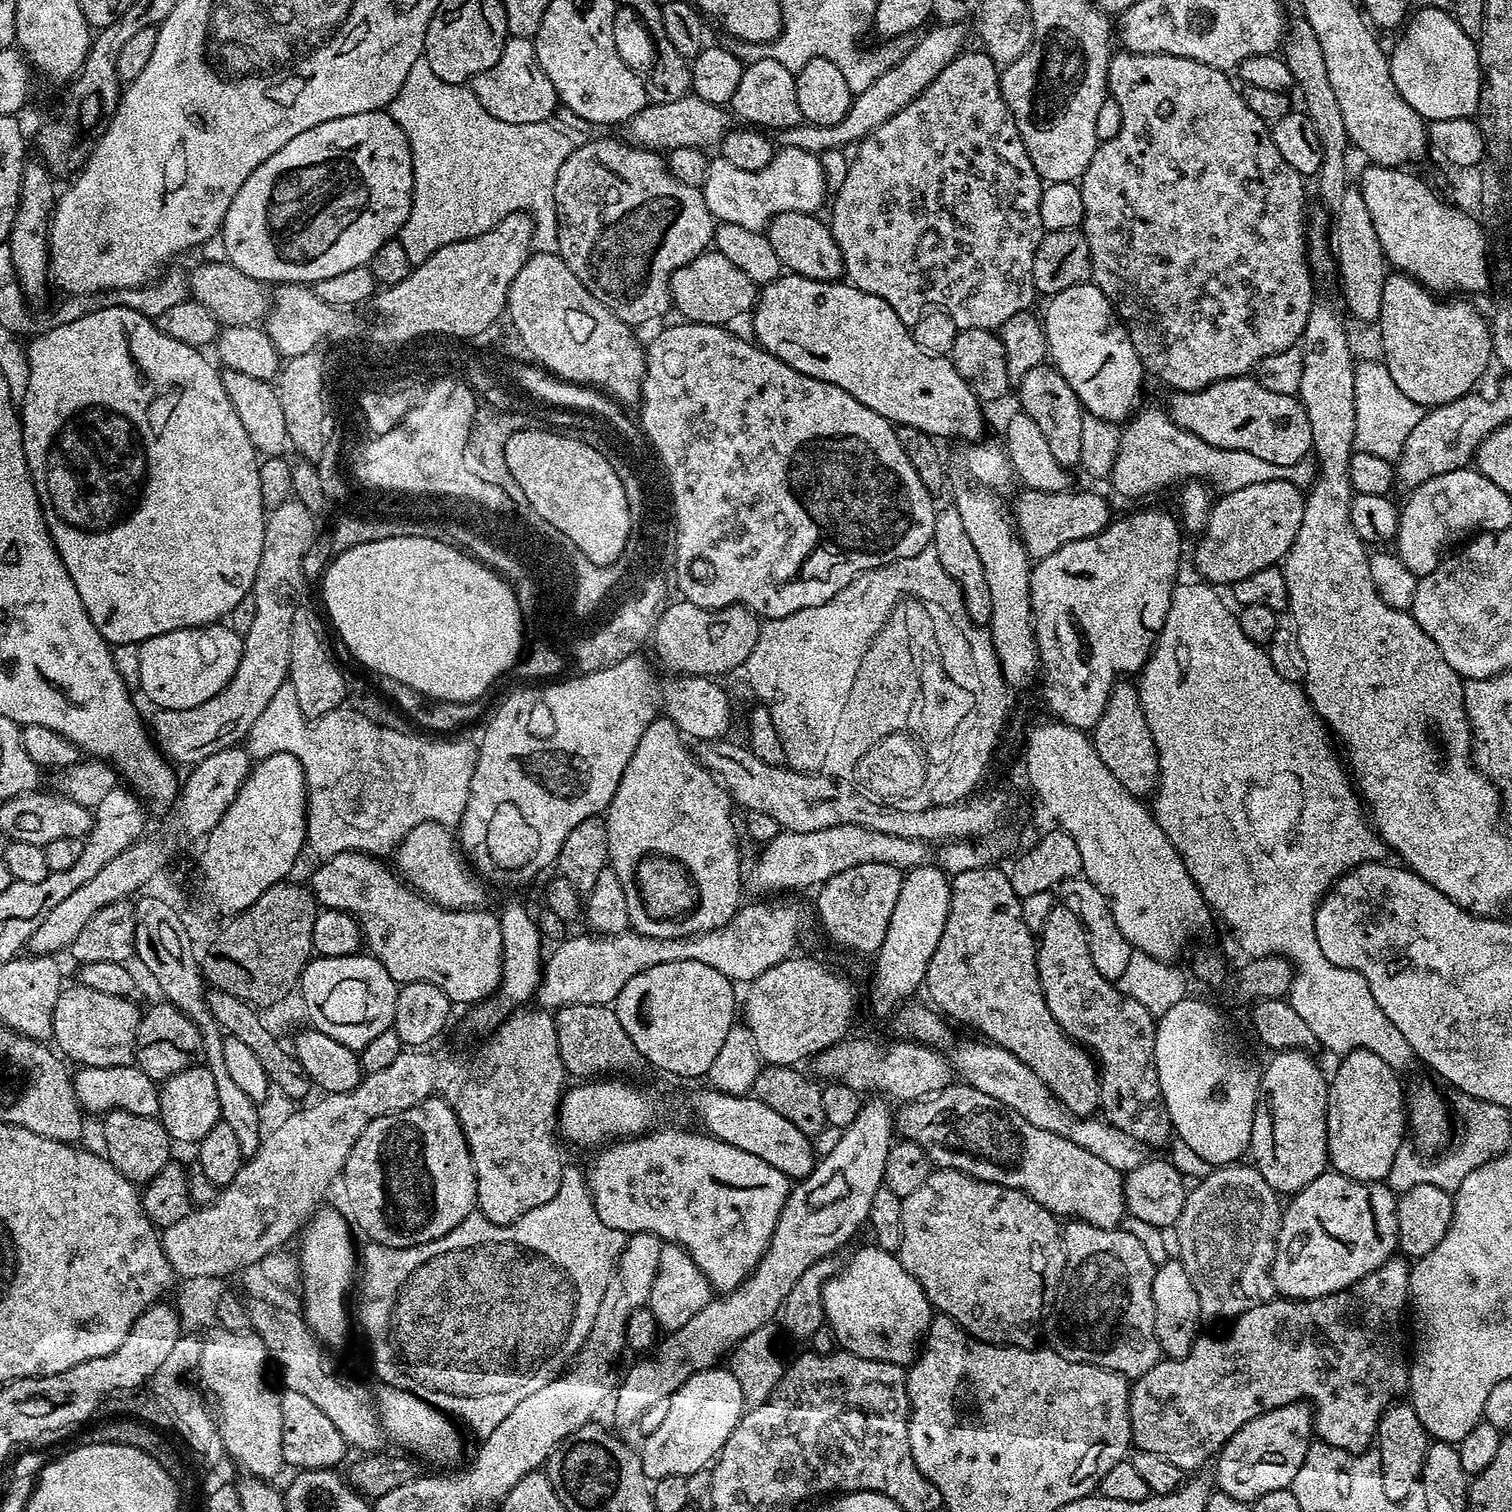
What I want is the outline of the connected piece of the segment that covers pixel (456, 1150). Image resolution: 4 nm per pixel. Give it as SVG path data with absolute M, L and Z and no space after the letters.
M429 1098L405 1112L372 1120L346 1158L342 1184L343 1180L351 1223L355 1227L357 1224L371 1243L383 1244L386 1248L414 1248L437 1240L457 1228L477 1207L472 1154L454 1110L443 1098Z

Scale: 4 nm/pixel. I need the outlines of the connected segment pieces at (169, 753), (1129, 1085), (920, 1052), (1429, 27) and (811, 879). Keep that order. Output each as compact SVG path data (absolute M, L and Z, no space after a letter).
M295 498L271 509L267 515L263 530L262 559L258 564L250 593L254 598L257 613L254 614L253 625L244 636L243 654L239 659L234 678L214 698L208 699L203 704L187 707L186 710L157 709L152 724L150 720L150 730L157 747L171 761L191 766L224 747L243 741L259 715L266 710L267 703L274 698L278 687L287 683L290 664L290 626L294 622L294 610L303 601L301 598L306 586L302 559L307 556L316 540L316 522L318 522L317 517Z
M1053 906L1046 922L1039 930L1036 945L1036 965L1040 975L1042 994L1054 1022L1062 1029L1069 1040L1086 1042L1094 1053L1100 1070L1100 1106L1103 1119L1115 1128L1126 1130L1134 1138L1144 1141L1145 1145L1164 1144L1170 1136L1170 1121L1164 1108L1164 1099L1158 1086L1158 1070L1154 1058L1154 1038L1156 1020L1134 998L1130 998L1113 981L1107 980L1095 969L1090 956L1090 942L1087 930L1079 920L1078 914L1063 906Z
M845 1038L839 1044L830 1046L818 1053L811 1061L812 1068L821 1076L824 1082L839 1082L850 1086L855 1092L868 1094L873 1088L873 1093L885 1094L893 1098L897 1096L900 1102L915 1102L929 1096L935 1096L954 1080L954 1069L951 1063L940 1057L939 1051L915 1042L899 1042L900 1044L875 1044L872 1040L852 1040Z
M1420 8L1411 13L1410 19L1403 25L1399 33L1400 41L1390 48L1390 70L1394 78L1394 86L1398 86L1398 94L1419 116L1425 121L1449 120L1450 118L1471 117L1474 112L1474 84L1472 88L1472 72L1479 69L1480 54L1477 41L1472 40L1458 26L1456 19L1452 17L1451 11L1444 8Z
M830 826L830 830L809 832L781 831L759 849L760 857L752 868L752 884L756 888L812 888L826 883L834 874L850 870L866 862L882 862L901 870L918 868L929 859L929 845L923 840L898 838L898 834L882 834L866 826Z

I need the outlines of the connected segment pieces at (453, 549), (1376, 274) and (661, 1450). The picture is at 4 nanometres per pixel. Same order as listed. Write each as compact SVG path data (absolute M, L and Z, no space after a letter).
M414 535L402 538L382 538L378 542L362 542L350 550L335 553L334 559L336 561L324 572L325 609L323 608L323 611L338 640L338 635L340 635L341 642L348 647L349 654L358 663L365 664L370 671L377 672L377 677L394 678L398 682L410 686L415 692L420 692L423 696L428 697L429 700L470 703L479 701L484 696L483 692L499 676L506 675L515 664L517 667L522 656L520 643L523 642L524 636L526 637L526 632L522 627L520 606L514 588L500 573L493 571L483 561L476 559L463 548L450 545L446 541L435 540L429 536Z
M1349 186L1349 188L1346 190L1345 197L1342 198L1342 206L1336 209L1336 215L1334 218L1334 260L1335 263L1338 265L1338 272L1340 268L1340 284L1342 287L1344 287L1344 304L1346 307L1348 307L1349 312L1347 312L1347 315L1349 317L1351 317L1350 315L1352 315L1354 319L1361 320L1361 322L1364 324L1370 323L1371 320L1372 323L1379 321L1380 311L1382 310L1382 286L1386 282L1386 278L1388 277L1388 275L1390 275L1390 268L1384 259L1382 242L1378 242L1378 234L1374 230L1374 222L1370 218L1370 210L1368 209L1368 207L1366 207L1366 198L1362 198L1362 194L1360 193L1359 187L1356 186Z
M711 1366L693 1372L667 1397L668 1409L660 1425L649 1434L644 1448L639 1449L640 1461L649 1481L655 1482L664 1476L695 1477L699 1468L709 1467L710 1461L736 1429L736 1423L746 1408L744 1395L731 1371L720 1367L724 1366Z

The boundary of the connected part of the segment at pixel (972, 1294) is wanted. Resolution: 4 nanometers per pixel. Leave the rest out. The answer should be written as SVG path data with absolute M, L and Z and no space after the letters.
M942 1168L932 1170L926 1180L922 1182L922 1186L919 1186L918 1190L910 1194L909 1197L901 1199L900 1205L902 1206L902 1230L904 1231L898 1245L900 1263L924 1288L933 1309L937 1313L950 1317L959 1328L963 1328L975 1340L982 1340L986 1344L1007 1345L1011 1341L1008 1340L1011 1336L1020 1336L1023 1334L1024 1328L1038 1323L1040 1315L1043 1312L1045 1315L1050 1302L1055 1301L1068 1253L1064 1249L1062 1224L1056 1215L1050 1210L1046 1210L1046 1206L1034 1202L1034 1198L1030 1198L1022 1190L1007 1188L1001 1184L988 1184L985 1180L974 1180L971 1176L964 1176L961 1172L955 1172L953 1168Z

